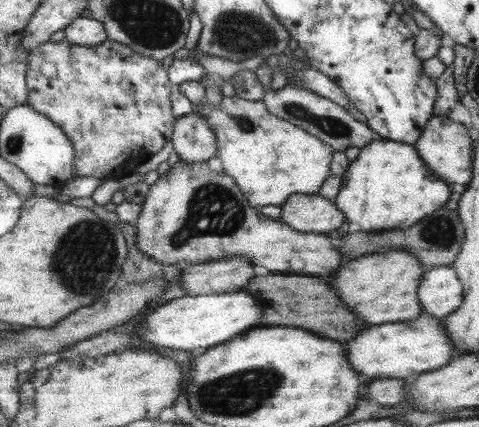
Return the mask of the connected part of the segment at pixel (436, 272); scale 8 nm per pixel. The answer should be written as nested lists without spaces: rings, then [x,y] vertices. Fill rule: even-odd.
[[[437,266],[424,271],[417,294],[424,314],[444,319],[461,306],[462,283],[452,266]]]

